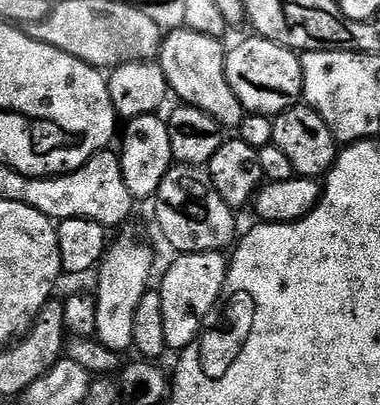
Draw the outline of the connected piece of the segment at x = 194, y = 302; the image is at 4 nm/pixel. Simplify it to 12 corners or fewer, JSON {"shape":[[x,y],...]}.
{"shape":[[185,253],[158,292],[169,350],[182,351],[228,284],[229,258]]}

